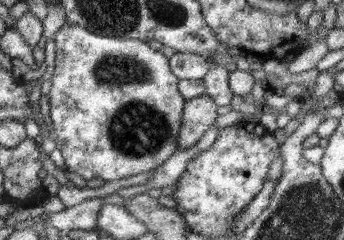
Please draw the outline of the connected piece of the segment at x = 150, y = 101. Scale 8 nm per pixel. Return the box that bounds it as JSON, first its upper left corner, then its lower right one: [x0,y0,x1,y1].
[49,23,185,182]

